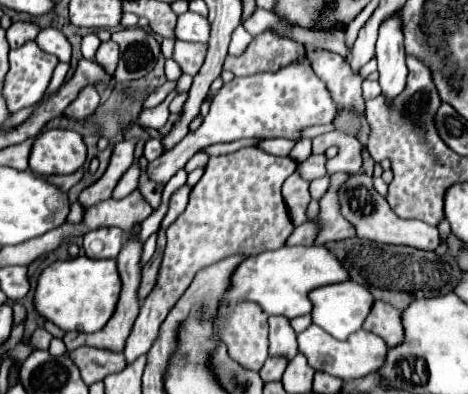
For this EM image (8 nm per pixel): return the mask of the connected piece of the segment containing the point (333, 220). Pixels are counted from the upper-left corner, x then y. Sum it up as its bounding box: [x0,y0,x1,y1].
[315,173,355,245]

